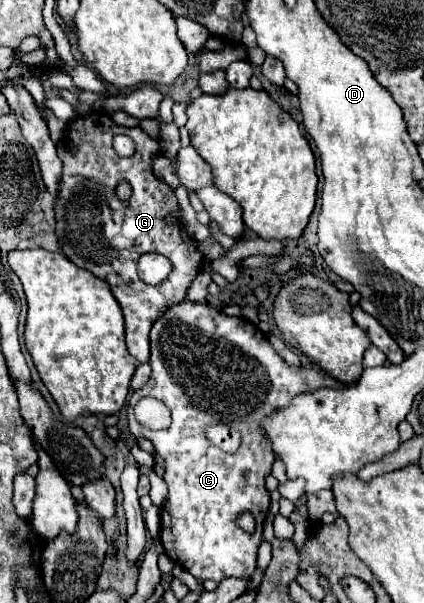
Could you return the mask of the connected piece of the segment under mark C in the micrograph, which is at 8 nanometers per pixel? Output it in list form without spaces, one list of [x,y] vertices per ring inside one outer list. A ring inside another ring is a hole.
[[[179,302],[177,306],[171,306],[153,324],[149,360],[153,364],[151,378],[141,390],[135,390],[133,396],[129,398],[127,416],[129,416],[129,430],[133,432],[133,436],[151,440],[157,454],[165,460],[163,478],[169,486],[167,504],[163,504],[161,508],[161,544],[165,548],[165,554],[173,562],[189,570],[197,580],[221,582],[223,578],[229,578],[229,576],[251,578],[255,572],[257,548],[263,539],[265,514],[269,512],[269,492],[265,488],[265,478],[267,474],[271,474],[271,466],[275,460],[269,440],[261,434],[259,422],[261,418],[273,414],[273,410],[279,410],[281,406],[289,404],[301,392],[327,388],[327,386],[343,388],[345,384],[337,382],[331,376],[327,384],[327,372],[321,370],[317,364],[289,366],[273,350],[273,346],[267,342],[265,334],[257,326],[253,326],[251,322],[243,318],[225,316],[207,304],[195,304],[195,302]],[[143,396],[155,396],[171,410],[173,422],[169,428],[149,430],[135,420],[133,406]],[[219,422],[235,426],[235,430],[241,434],[243,442],[237,454],[221,454],[221,450],[215,450],[213,446],[209,446],[203,428],[207,424],[219,424]],[[243,510],[249,510],[257,520],[257,530],[253,534],[243,532],[235,524],[237,514]]]

